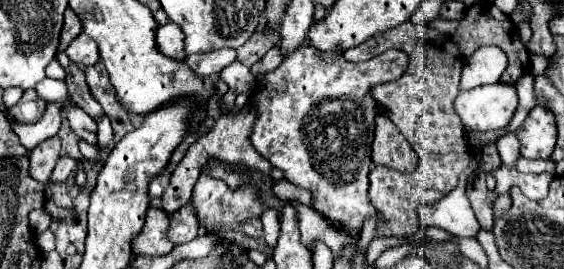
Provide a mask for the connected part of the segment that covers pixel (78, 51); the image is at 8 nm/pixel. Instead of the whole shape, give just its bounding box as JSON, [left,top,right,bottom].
[67,33,99,69]

